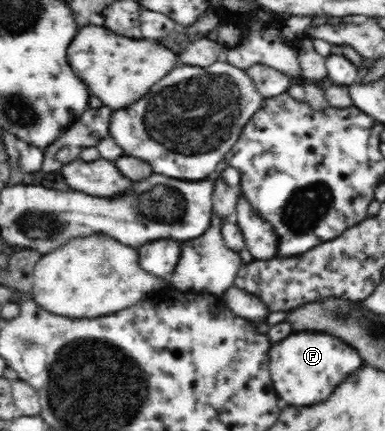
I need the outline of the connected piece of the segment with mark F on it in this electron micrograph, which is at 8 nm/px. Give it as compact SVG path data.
M323 333L289 335L287 339L270 347L269 355L270 379L274 392L287 405L315 405L319 401L325 401L333 393L333 389L349 377L343 373L353 373L363 365L357 349L345 345L337 337Z

